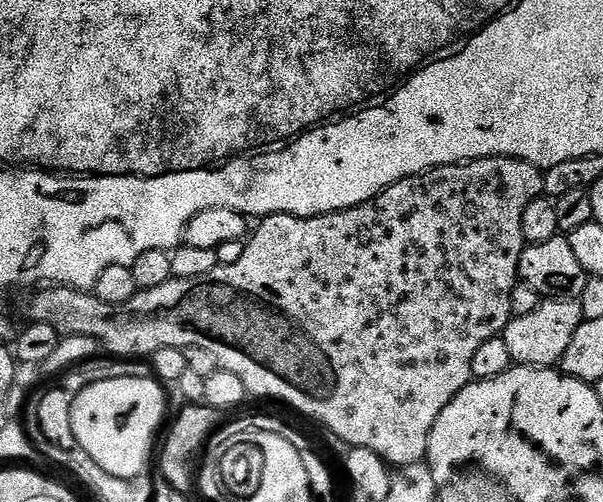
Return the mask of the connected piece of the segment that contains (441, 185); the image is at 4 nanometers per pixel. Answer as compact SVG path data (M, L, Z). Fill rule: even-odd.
M474 158L456 166L437 166L424 174L405 178L388 189L347 210L331 214L317 214L315 218L297 218L291 214L268 214L261 219L258 231L249 235L244 256L236 264L219 265L212 272L191 278L170 277L167 282L151 290L139 290L119 306L104 304L94 293L73 288L42 288L32 302L33 321L47 322L60 336L79 334L92 336L107 355L131 360L149 356L165 346L208 348L216 355L219 367L236 372L244 380L247 395L258 398L279 398L306 418L323 422L347 447L368 448L376 452L391 467L401 468L426 461L428 440L436 428L436 416L474 378L472 356L480 344L499 337L512 317L510 300L512 288L517 286L518 265L526 240L521 232L525 209L537 198L543 197L543 171L519 158Z

